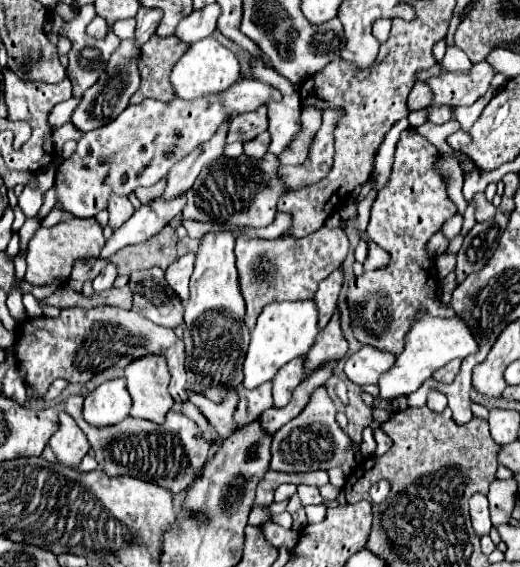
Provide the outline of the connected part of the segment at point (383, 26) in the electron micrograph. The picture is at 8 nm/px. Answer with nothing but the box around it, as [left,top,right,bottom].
[372,19,390,43]

